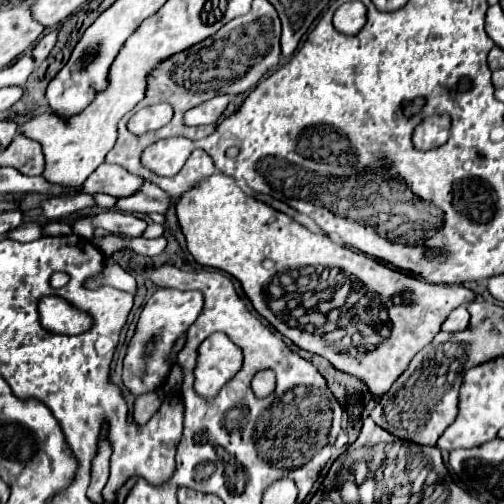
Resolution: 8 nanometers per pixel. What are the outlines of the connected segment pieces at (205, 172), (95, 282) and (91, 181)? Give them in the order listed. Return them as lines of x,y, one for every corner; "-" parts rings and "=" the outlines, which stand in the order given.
195,149
177,175
161,177
155,173
155,177
157,177
157,185
163,191
167,191
169,195
181,195
183,191
193,187
197,181
207,179
213,173
215,173
215,165
213,165
211,157
203,149
=
107,259
105,265
99,275
85,281
87,289
99,289
99,287
109,286
123,289
123,291
131,291
131,293
135,291
135,279
129,271
125,271
113,259
=
103,163
89,175
83,187
87,193
107,193
113,197
123,197
135,193
135,189
139,189
141,185
139,181
141,179
137,175
131,175
127,169

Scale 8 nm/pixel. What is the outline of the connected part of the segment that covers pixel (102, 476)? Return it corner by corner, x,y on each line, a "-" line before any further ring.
99,437
99,451
91,465
91,485
89,485
89,491
95,491
95,497
91,497
95,503
101,503
101,489
105,487
109,477
109,457
111,443
107,443
107,437

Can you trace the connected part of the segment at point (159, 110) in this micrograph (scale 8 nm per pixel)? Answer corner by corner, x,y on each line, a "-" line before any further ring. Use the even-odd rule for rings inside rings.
151,105
151,107
143,107
139,109
127,123
129,131
133,133
147,133
153,129
159,129
163,125
167,125
173,117
173,109
169,105

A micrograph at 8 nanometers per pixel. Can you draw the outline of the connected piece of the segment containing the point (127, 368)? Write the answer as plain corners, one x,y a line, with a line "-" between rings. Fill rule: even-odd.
159,289
155,291
139,317
137,331
129,343
125,361
123,361
123,385
133,393
141,395
147,391
155,391
161,381
167,377
169,367
165,365
165,357
169,355
175,339
185,333
197,315
203,309
203,295
199,291
175,291
175,289

